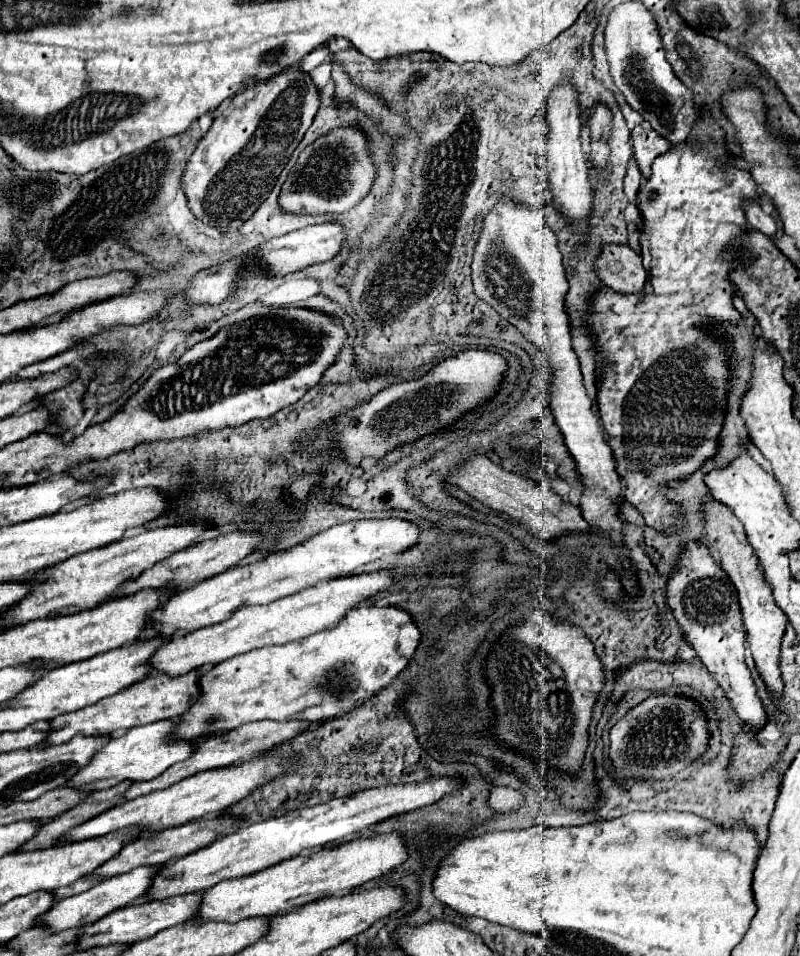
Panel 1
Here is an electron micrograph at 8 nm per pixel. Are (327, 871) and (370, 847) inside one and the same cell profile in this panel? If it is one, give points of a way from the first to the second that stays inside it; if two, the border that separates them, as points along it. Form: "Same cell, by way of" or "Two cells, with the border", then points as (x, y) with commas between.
Same cell, by way of (348, 862)

